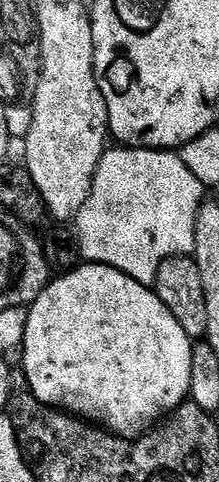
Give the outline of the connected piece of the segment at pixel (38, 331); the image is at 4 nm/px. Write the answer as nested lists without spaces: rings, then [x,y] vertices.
[[[96,264],[78,265],[76,270],[54,277],[49,285],[45,287],[42,294],[33,301],[33,305],[28,307],[28,312],[25,341],[23,343],[23,351],[25,350],[23,369],[29,390],[45,406],[74,415],[90,424],[96,424],[119,438],[136,440],[142,434],[149,433],[158,422],[172,414],[178,406],[182,405],[189,398],[191,356],[193,355],[195,345],[194,339],[189,338],[187,332],[183,332],[179,320],[175,320],[175,316],[171,316],[167,304],[163,304],[163,300],[159,300],[157,291],[139,284],[135,280],[131,280],[131,276],[127,276],[110,266],[98,266]]]

